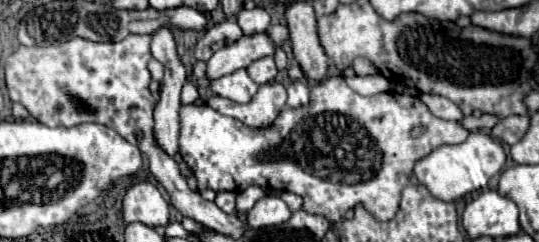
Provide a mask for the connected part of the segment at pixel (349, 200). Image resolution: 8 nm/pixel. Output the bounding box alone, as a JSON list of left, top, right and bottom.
[179,78,469,224]

